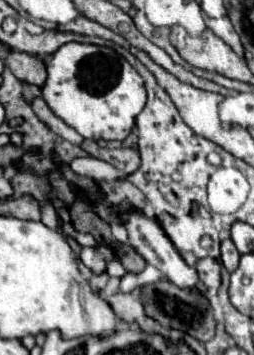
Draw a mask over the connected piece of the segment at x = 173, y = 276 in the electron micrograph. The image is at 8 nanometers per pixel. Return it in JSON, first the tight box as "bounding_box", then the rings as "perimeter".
{"bounding_box":[123,211,199,291],"perimeter":[[[135,211],[135,213],[123,213],[123,219],[125,219],[125,229],[129,233],[129,245],[135,247],[135,251],[153,267],[157,267],[173,285],[181,287],[181,289],[189,289],[189,291],[197,291],[197,285],[199,285],[199,277],[197,277],[197,271],[195,267],[189,267],[181,253],[173,247],[173,243],[169,241],[169,237],[159,229],[159,225],[155,221],[151,221],[149,217],[145,217],[143,213]]]}

